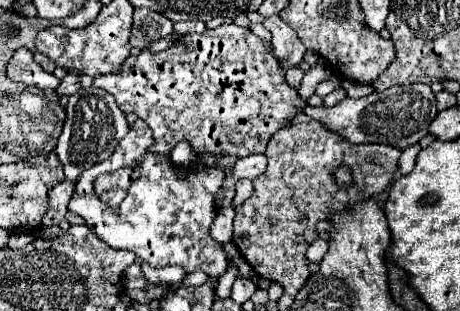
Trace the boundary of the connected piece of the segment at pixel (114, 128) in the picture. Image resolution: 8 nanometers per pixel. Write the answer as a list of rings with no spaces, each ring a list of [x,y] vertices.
[[[96,86],[80,88],[76,94],[72,94],[68,98],[66,122],[64,122],[62,134],[56,144],[56,154],[64,166],[66,178],[48,192],[50,194],[50,208],[44,214],[42,228],[60,224],[64,220],[64,216],[68,212],[66,206],[72,198],[72,182],[76,182],[76,178],[82,174],[82,170],[108,158],[112,154],[112,150],[116,148],[116,144],[120,142],[120,138],[124,138],[124,134],[128,134],[128,130],[130,130],[130,124],[126,120],[126,114],[118,108],[116,100],[106,90],[100,90]]]

